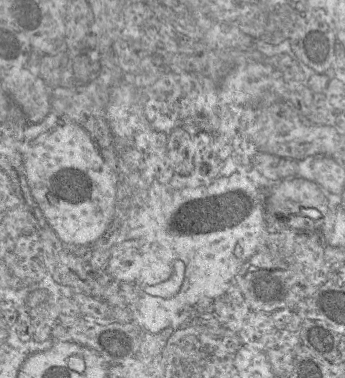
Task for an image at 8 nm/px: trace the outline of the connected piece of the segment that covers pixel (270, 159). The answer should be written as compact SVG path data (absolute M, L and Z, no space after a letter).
M258 152L252 158L251 168L258 171L269 181L276 183L296 176L298 163L299 161L293 158Z

